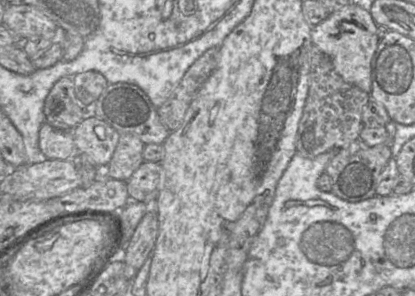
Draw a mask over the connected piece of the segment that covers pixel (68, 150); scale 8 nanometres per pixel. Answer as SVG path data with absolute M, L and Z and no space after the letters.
M47 123L40 127L38 145L49 160L69 160L76 153L72 131L61 131Z

